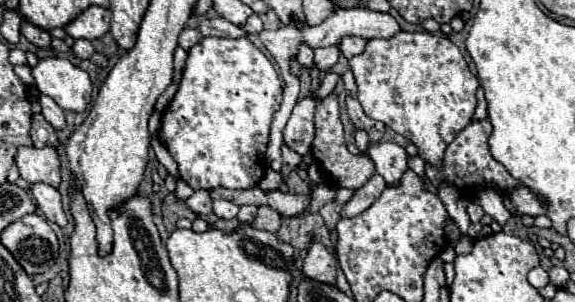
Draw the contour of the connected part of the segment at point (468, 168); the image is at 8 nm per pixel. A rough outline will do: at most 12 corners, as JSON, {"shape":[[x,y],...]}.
{"shape":[[487,119],[469,123],[445,151],[425,165],[433,185],[455,185],[467,199],[481,189],[519,187],[497,163]]}

